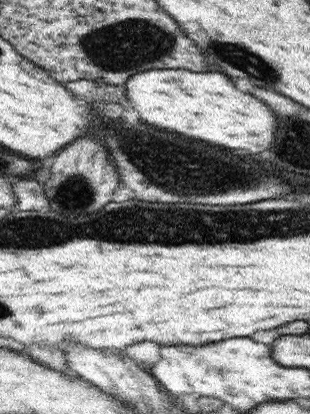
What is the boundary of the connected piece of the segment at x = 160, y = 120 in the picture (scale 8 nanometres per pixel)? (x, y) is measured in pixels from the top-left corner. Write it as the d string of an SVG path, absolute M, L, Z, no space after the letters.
M185 68L143 72L127 82L127 96L141 120L191 138L225 148L247 150L249 154L269 150L271 142L275 142L275 112L253 94L239 92L221 72L189 72Z

